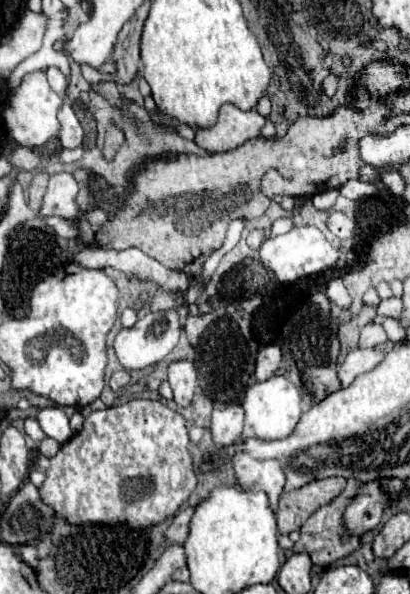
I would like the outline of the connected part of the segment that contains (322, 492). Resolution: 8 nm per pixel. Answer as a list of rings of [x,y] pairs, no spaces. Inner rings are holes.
[[[327,477],[311,481],[295,491],[283,493],[277,509],[277,525],[281,535],[297,531],[321,505],[331,503],[345,487],[343,477]]]

